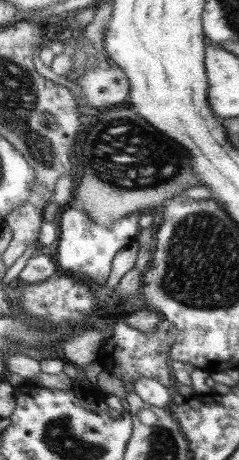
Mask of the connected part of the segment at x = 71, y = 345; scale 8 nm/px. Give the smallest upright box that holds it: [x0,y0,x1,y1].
[61,325,102,369]

